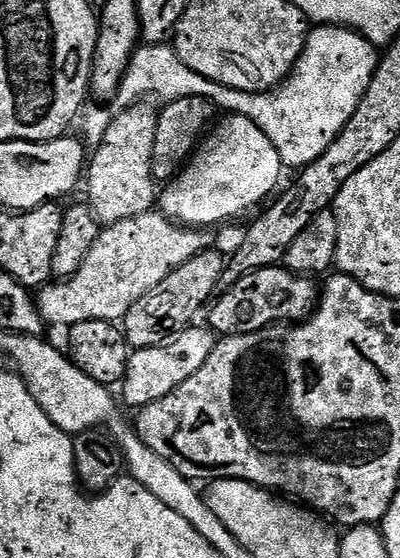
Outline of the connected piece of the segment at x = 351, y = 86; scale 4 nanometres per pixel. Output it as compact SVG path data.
M318 24L307 33L306 46L287 78L273 90L265 90L263 94L253 94L244 92L240 88L228 88L224 84L216 84L216 80L208 80L208 76L200 76L200 72L192 72L192 68L188 68L188 64L180 60L173 45L142 44L134 51L134 58L126 70L126 79L118 89L116 102L119 107L125 108L145 103L147 100L157 100L156 98L162 98L163 103L175 102L181 98L206 98L219 111L226 110L222 112L227 115L239 114L252 120L252 124L256 124L256 128L260 128L260 132L264 132L264 136L272 140L283 167L301 168L311 166L316 159L324 156L324 152L334 143L336 136L340 136L344 124L352 120L364 92L368 92L368 84L372 84L372 76L378 67L379 57L376 47L358 31L344 26Z

